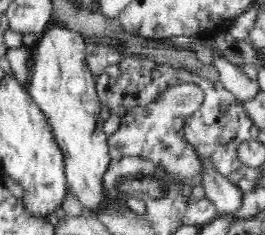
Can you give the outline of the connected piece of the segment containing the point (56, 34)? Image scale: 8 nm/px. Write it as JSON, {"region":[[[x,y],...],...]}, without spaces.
{"region":[[[59,23],[47,29],[41,34],[37,44],[32,47],[35,52],[32,56],[33,75],[27,82],[27,91],[35,104],[45,113],[52,126],[54,137],[63,151],[69,192],[77,198],[84,210],[87,209],[91,215],[97,215],[101,214],[106,208],[105,204],[111,200],[109,193],[105,191],[103,180],[113,158],[109,154],[108,136],[104,133],[104,120],[101,118],[102,104],[96,91],[96,81],[90,68],[85,64],[85,46],[86,39],[83,35],[77,35],[76,32]]]}

